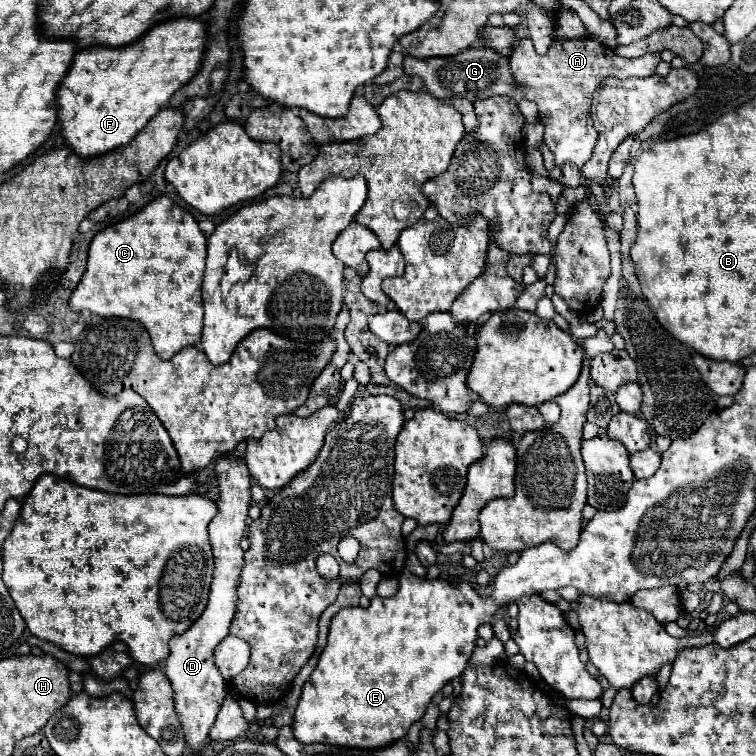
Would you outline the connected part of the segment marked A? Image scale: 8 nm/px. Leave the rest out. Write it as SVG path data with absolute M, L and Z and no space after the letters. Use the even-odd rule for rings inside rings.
M521 35L517 37L517 45L513 47L509 61L513 77L529 87L527 99L537 103L539 107L539 121L545 125L543 143L555 155L555 165L563 165L569 161L577 167L583 167L587 157L591 157L599 135L591 119L591 101L599 83L609 75L625 79L649 77L661 63L661 55L641 55L635 59L627 59L605 47L599 39L587 37L575 41L559 39L549 47L545 55L539 55L533 47L533 41Z

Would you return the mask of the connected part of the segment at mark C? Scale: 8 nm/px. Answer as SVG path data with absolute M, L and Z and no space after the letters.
M157 197L135 215L109 225L89 245L87 269L71 293L73 311L91 311L101 317L141 321L161 359L201 341L203 301L201 281L207 259L207 237L193 215L169 197Z

